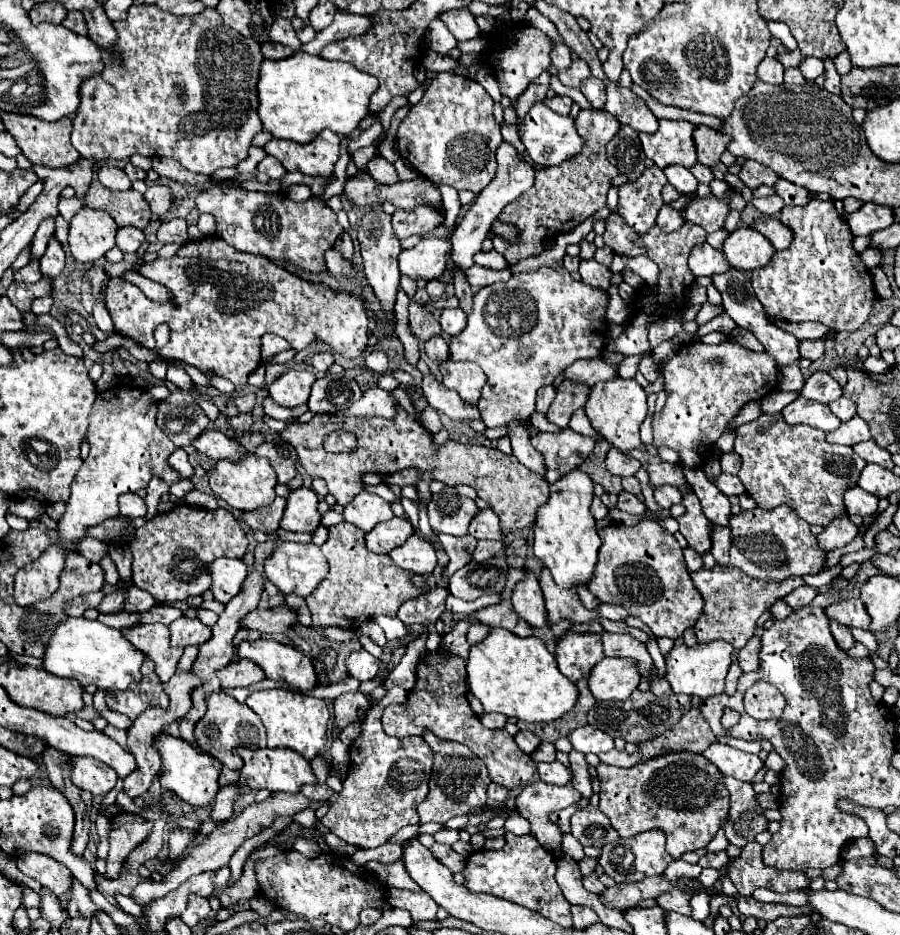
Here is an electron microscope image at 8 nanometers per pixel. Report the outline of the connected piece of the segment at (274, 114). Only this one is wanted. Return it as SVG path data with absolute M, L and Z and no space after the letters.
M296 52L286 60L262 62L262 78L258 82L258 96L260 96L258 114L262 118L264 130L272 132L272 136L306 144L312 142L326 128L336 134L350 134L354 128L358 128L358 124L370 114L368 104L370 104L370 96L376 90L378 90L378 80L366 72L360 72L356 66L348 62L330 62L320 56Z

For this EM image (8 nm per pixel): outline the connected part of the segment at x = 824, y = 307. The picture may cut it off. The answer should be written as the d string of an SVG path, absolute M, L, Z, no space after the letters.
M812 200L806 206L784 206L780 220L794 232L794 242L788 250L780 250L774 254L772 262L764 266L762 270L752 272L752 288L758 296L758 300L764 306L766 316L770 318L780 318L788 322L820 322L828 326L832 332L840 330L856 330L860 328L876 302L874 286L872 286L872 276L866 270L864 262L852 248L854 236L850 234L850 228L846 226L846 220L842 220L836 210L832 200Z

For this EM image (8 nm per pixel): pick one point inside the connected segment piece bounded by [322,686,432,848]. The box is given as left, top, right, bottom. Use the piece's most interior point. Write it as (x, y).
(388, 778)

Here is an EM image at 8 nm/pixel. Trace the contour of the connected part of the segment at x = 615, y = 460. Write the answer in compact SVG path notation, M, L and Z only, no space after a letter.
M610 448L608 456L606 456L606 468L610 474L616 474L616 476L634 476L638 470L640 470L640 462L634 460L632 456L628 454L622 454L614 448Z

